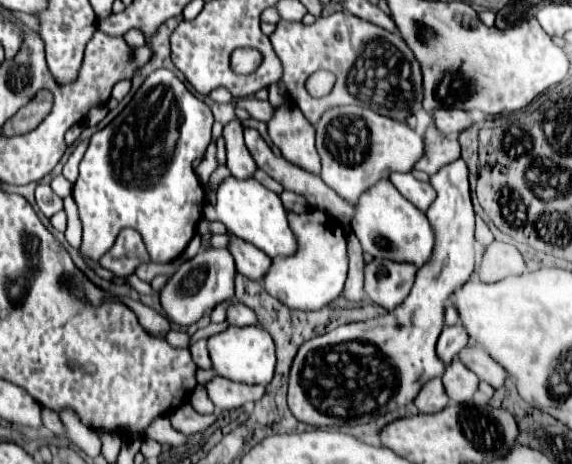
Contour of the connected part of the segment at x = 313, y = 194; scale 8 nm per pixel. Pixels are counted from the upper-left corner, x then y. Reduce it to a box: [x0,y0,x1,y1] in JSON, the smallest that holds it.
[243,127,355,223]

